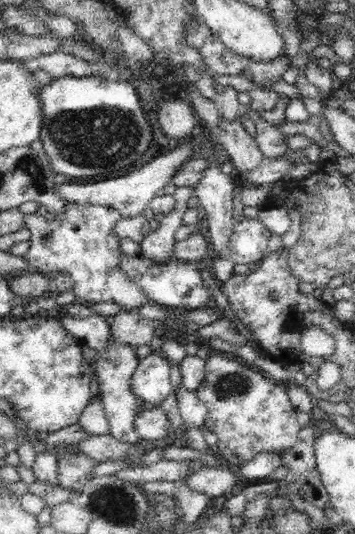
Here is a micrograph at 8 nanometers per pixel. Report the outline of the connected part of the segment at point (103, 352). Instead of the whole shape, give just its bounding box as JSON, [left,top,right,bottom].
[60,314,144,443]

